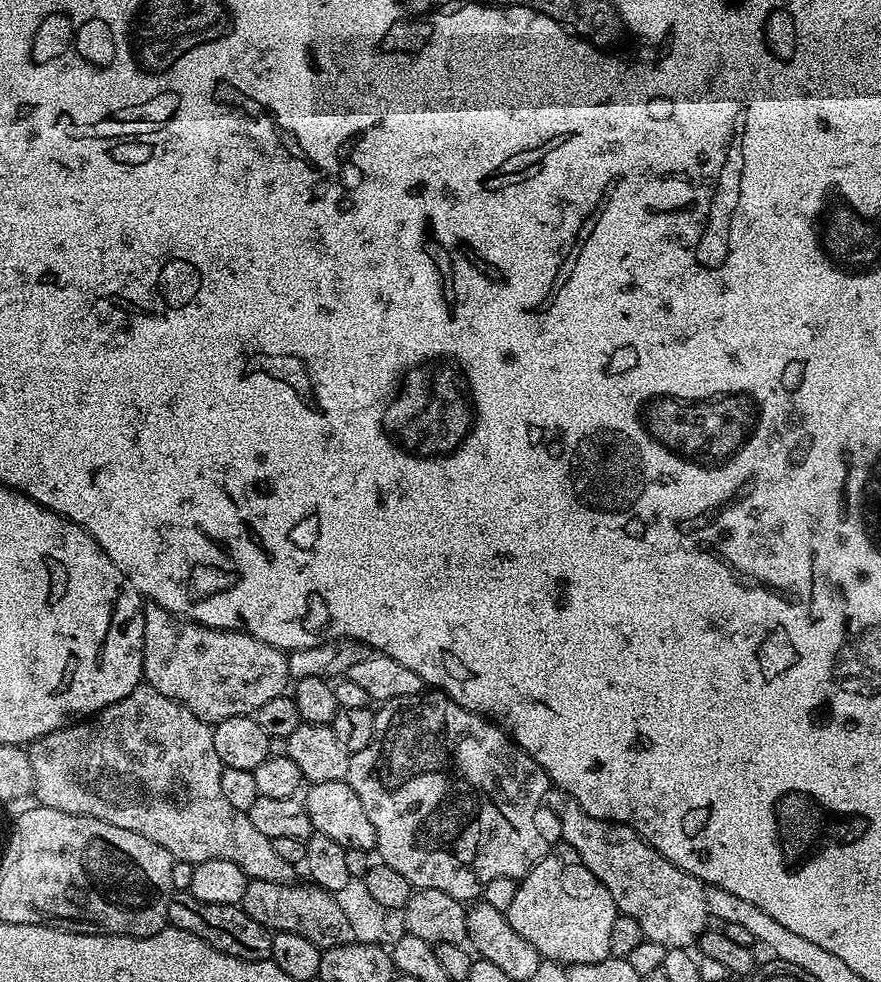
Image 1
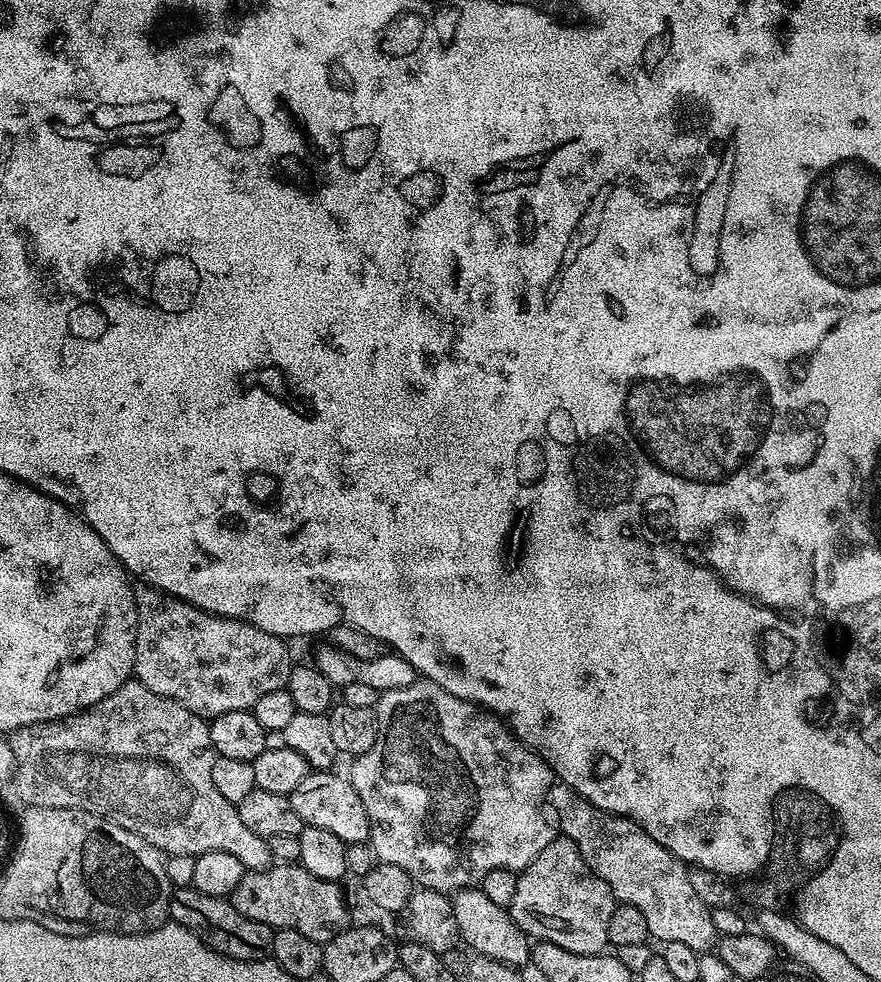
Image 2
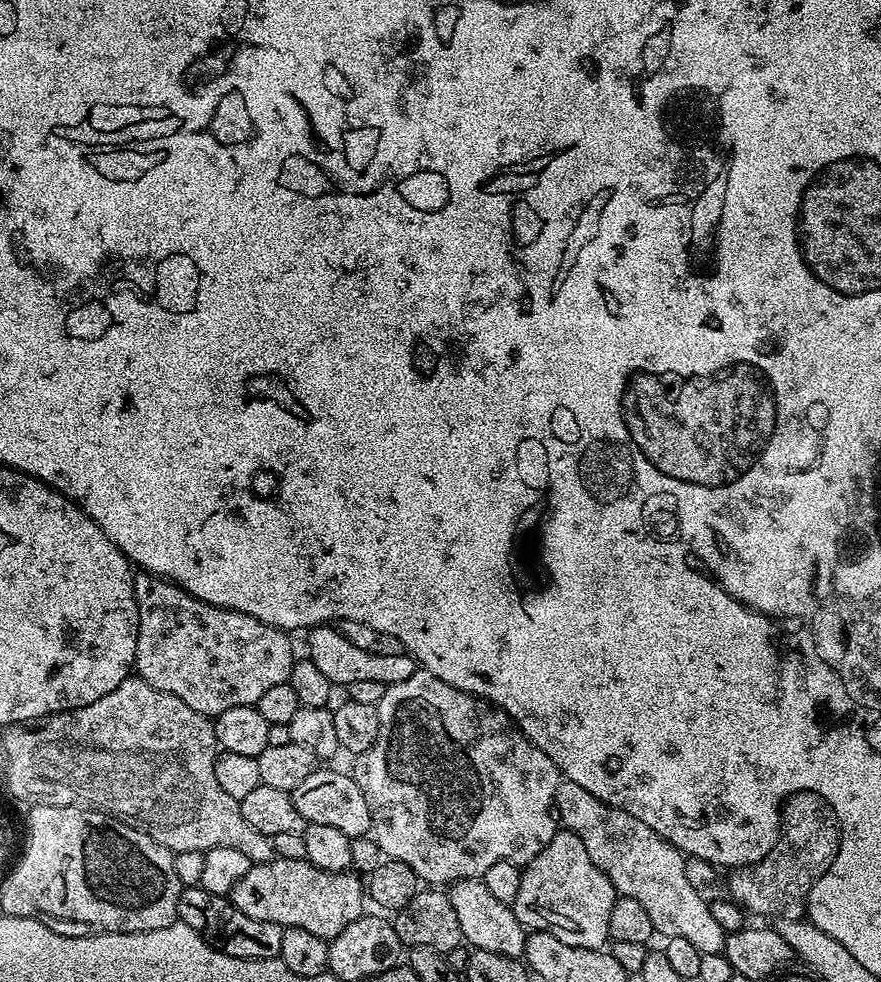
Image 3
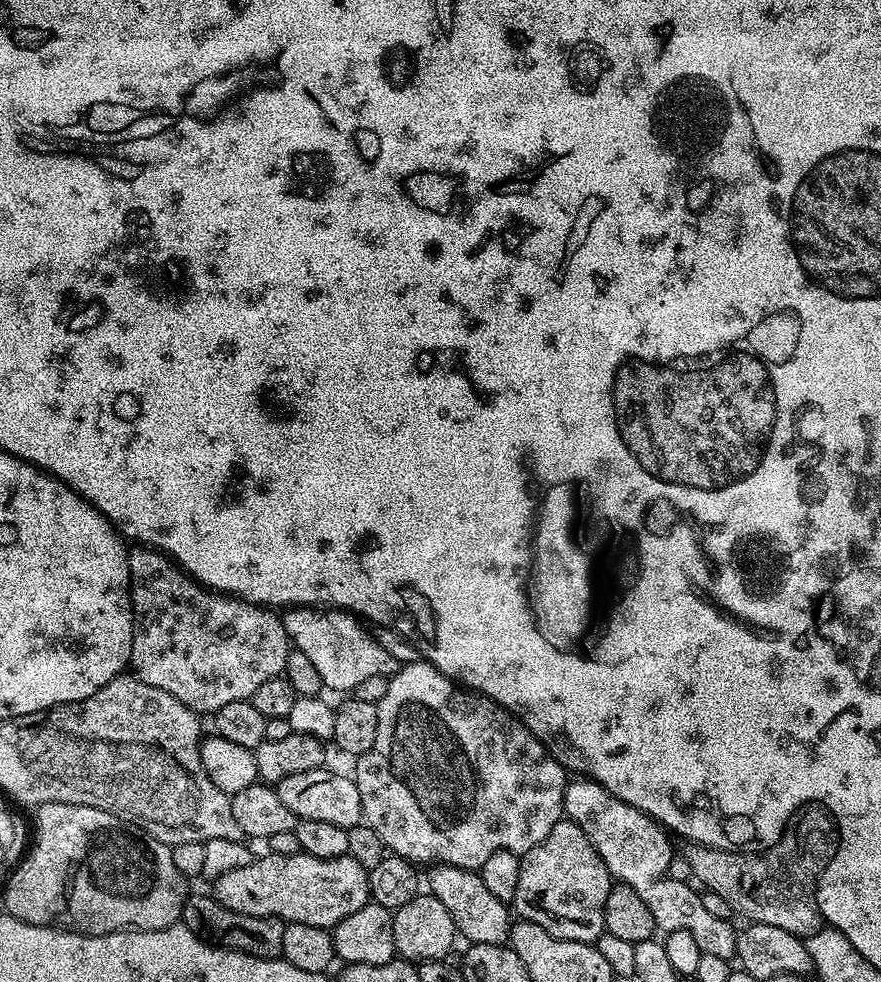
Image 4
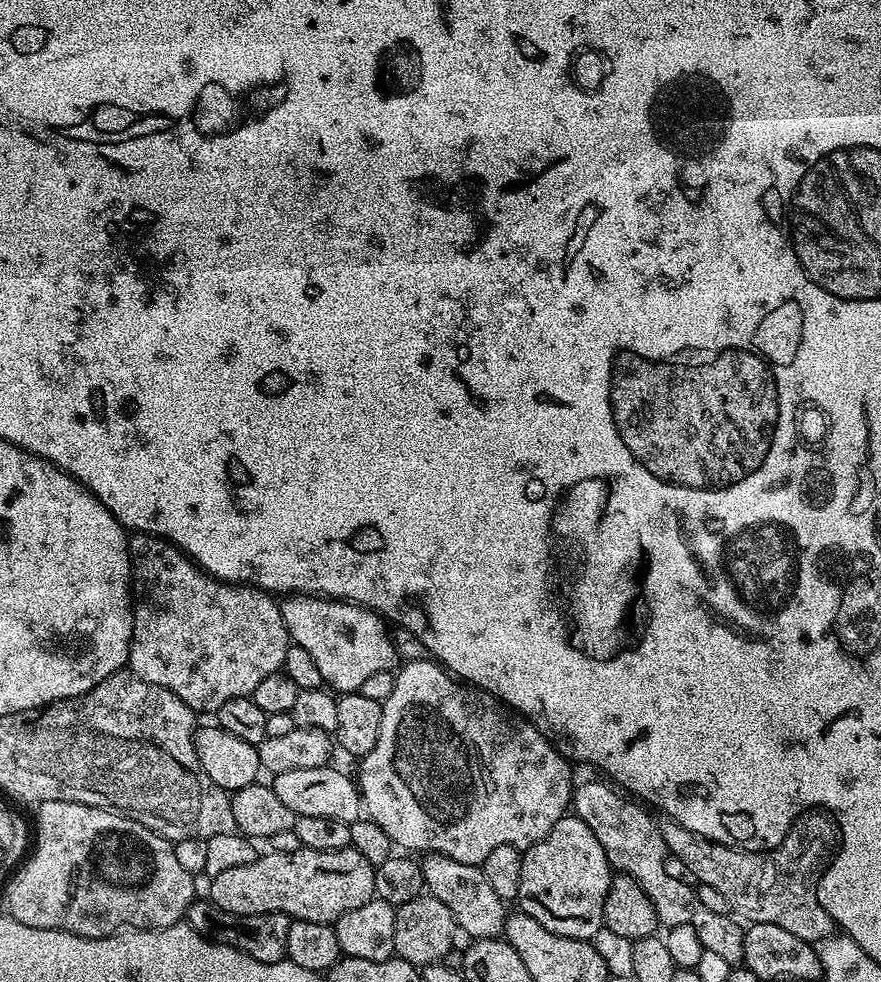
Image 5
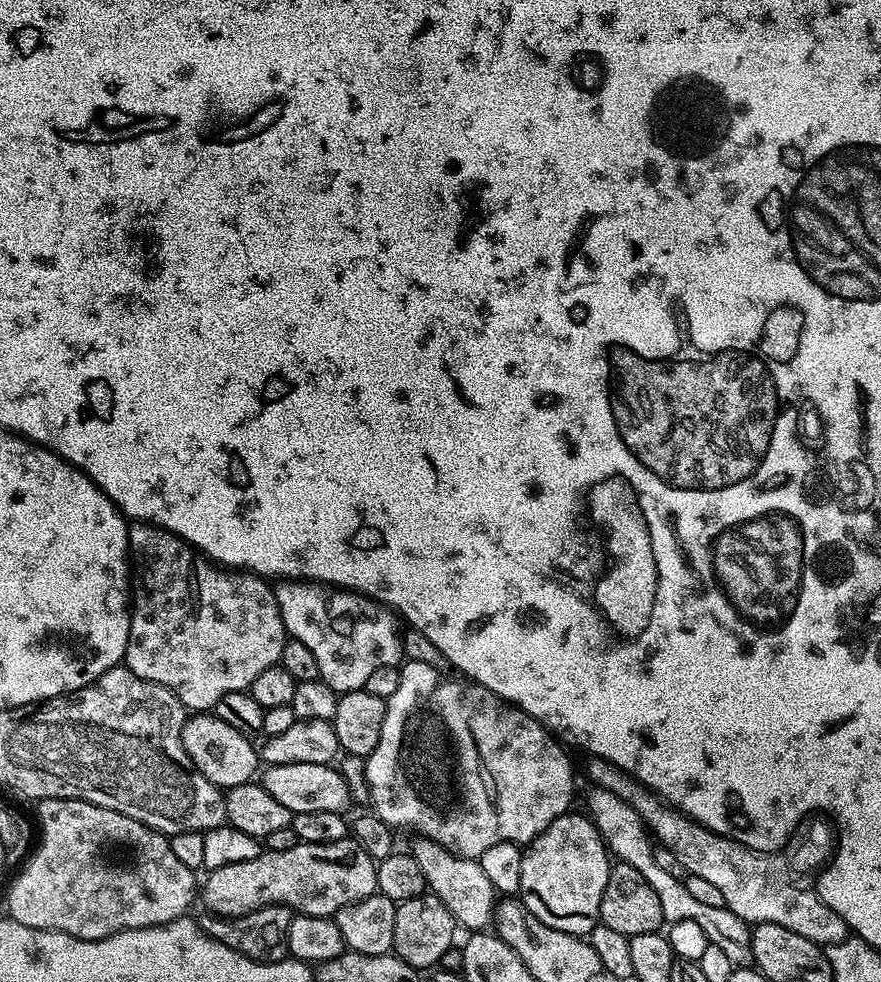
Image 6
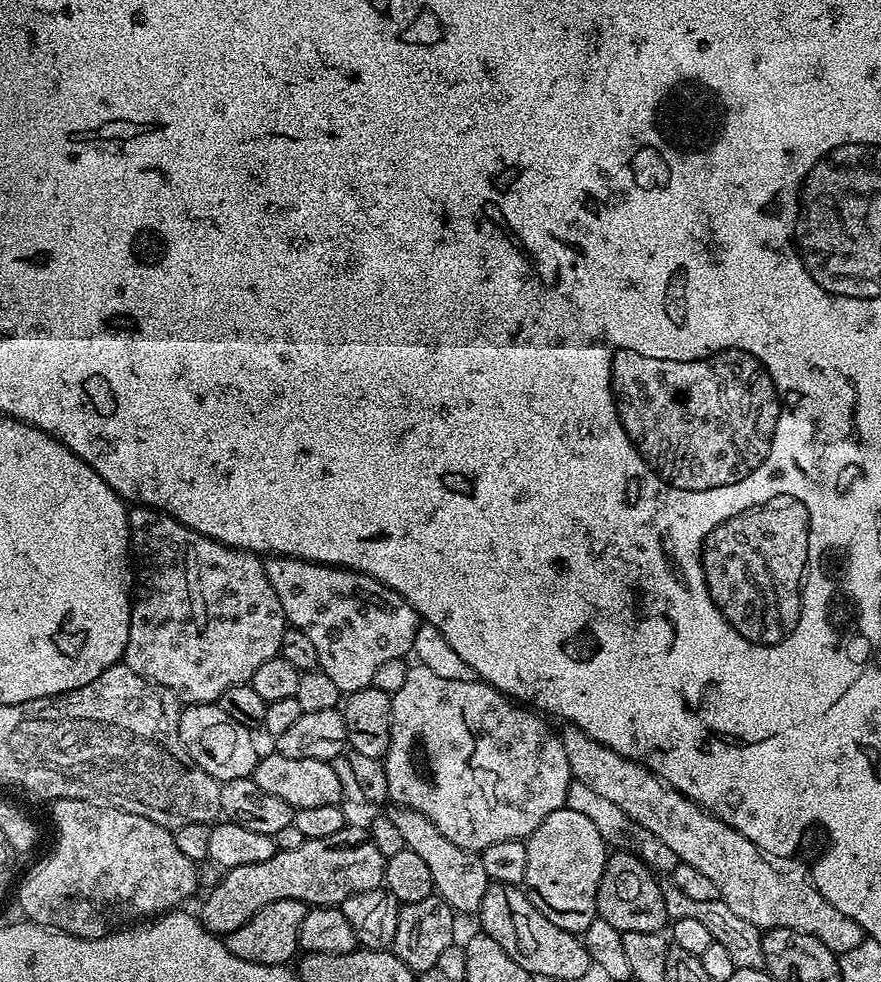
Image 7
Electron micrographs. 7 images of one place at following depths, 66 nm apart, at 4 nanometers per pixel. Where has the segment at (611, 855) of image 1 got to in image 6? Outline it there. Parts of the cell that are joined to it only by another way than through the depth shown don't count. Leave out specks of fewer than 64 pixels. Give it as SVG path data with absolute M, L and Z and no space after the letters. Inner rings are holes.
M593 787L589 794L589 806L591 819L600 831L600 837L611 855L621 864L634 866L650 886L658 894L658 902L662 902L662 914L668 924L674 922L698 922L702 930L706 930L706 938L709 944L718 946L730 958L733 966L748 966L752 964L752 928L747 920L738 918L729 908L719 908L718 906L705 906L702 902L690 898L690 890L686 890L683 879L679 876L666 874L662 866L656 864L653 845L648 845L650 833L644 827L642 819L635 810L622 798L610 794L610 790Z

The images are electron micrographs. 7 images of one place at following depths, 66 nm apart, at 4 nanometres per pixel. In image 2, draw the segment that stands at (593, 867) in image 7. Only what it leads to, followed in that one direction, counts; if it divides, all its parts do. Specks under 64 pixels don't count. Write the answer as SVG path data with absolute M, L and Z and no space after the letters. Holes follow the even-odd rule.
M562 834L557 835L546 846L546 850L542 850L542 854L538 854L538 858L534 858L534 862L530 862L518 872L518 890L514 894L514 902L510 909L512 920L520 927L524 933L533 941L543 942L560 946L562 950L570 950L574 954L590 954L591 956L601 955L609 947L608 931L610 930L610 914L614 914L618 901L614 893L610 890L610 886L606 886L606 882L602 882L602 878L598 878L598 874L594 874L590 870L590 866L586 866L586 862L582 858L582 854L578 850L578 846L570 838L566 838Z

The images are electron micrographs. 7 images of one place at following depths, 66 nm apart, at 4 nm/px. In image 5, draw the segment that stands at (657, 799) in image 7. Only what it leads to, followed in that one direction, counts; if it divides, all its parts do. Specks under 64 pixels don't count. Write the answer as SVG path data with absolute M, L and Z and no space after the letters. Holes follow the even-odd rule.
M675 822L661 823L659 830L664 848L677 856L682 866L686 866L688 876L693 881L714 886L714 890L720 891L737 917L745 916L745 921L757 924L782 926L782 930L790 930L790 934L795 934L810 945L837 931L830 914L818 902L815 891L794 886L782 874L774 874L762 858L762 852L746 852L730 844L719 844Z

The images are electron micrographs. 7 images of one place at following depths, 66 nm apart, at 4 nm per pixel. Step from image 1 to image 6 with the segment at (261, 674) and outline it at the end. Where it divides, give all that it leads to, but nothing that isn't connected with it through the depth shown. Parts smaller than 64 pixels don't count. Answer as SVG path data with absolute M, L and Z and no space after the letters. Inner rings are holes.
M136 522L129 527L128 547L134 575L130 580L130 638L123 667L138 674L138 678L166 686L166 690L183 702L185 709L204 714L215 709L222 694L251 689L254 678L262 670L270 670L270 666L280 663L286 633L276 593L265 577L217 566L207 556L198 554L182 537L147 522Z

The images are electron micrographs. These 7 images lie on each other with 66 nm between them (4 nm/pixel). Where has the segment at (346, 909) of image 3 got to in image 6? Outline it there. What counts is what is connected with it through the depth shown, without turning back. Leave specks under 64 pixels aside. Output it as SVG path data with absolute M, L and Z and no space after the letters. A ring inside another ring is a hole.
M345 838L338 842L322 842L321 844L296 844L294 850L278 850L277 852L261 851L258 858L250 858L250 862L234 862L230 866L218 866L207 873L208 877L203 877L202 892L204 888L204 904L209 913L217 918L231 918L233 916L245 916L259 908L265 908L271 904L285 904L287 908L292 909L293 913L303 914L306 916L331 916L335 917L342 906L350 906L350 902L358 902L367 896L377 895L376 886L376 865L377 861L373 860L367 850L355 838Z

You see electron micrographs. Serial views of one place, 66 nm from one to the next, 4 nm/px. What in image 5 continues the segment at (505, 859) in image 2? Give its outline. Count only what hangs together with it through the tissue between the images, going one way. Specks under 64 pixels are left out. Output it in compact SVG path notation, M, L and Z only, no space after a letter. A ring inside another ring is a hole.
M432 658L401 663L395 677L394 690L390 694L390 698L386 698L382 702L384 705L382 730L378 730L378 742L374 742L374 750L370 750L370 754L366 754L359 761L358 787L362 808L367 819L377 823L397 849L407 850L412 854L437 852L446 858L454 858L454 862L466 862L480 866L483 865L486 854L490 854L490 850L495 850L497 846L509 844L521 850L530 847L534 841L541 840L550 830L550 826L554 826L554 822L561 820L569 811L574 791L574 779L572 780L572 772L568 769L569 761L566 759L565 753L559 752L520 713L513 712L507 704L497 700L490 693L453 678Z

